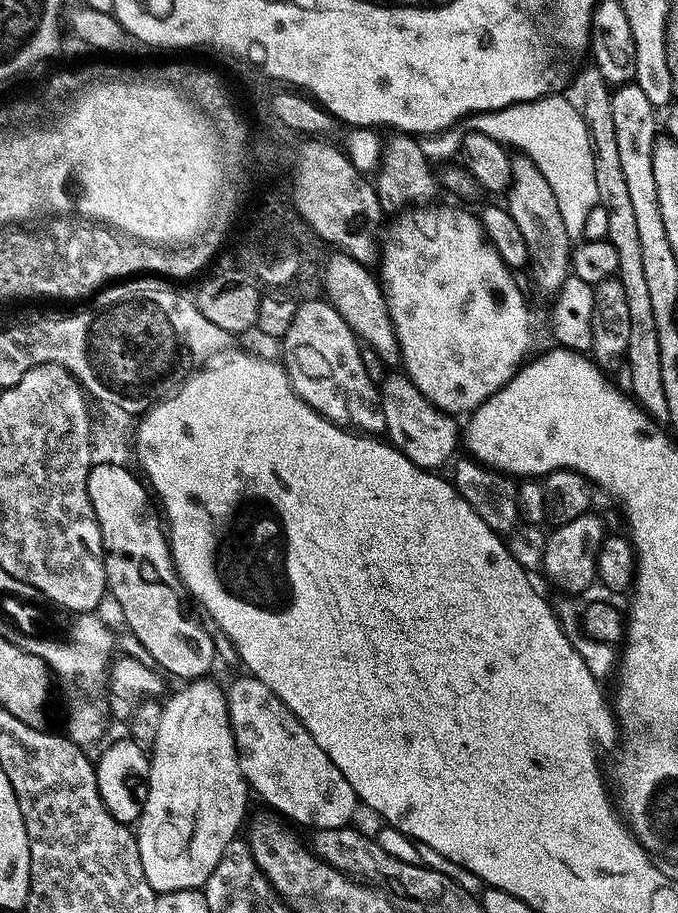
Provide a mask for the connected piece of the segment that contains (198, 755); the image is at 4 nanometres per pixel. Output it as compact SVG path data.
M212 678L191 681L188 685L181 688L184 689L164 704L161 725L157 726L154 730L156 746L154 750L152 749L151 781L148 784L147 802L143 814L136 824L137 840L142 850L148 850L149 863L151 865L152 863L168 864L168 874L172 877L170 890L174 893L180 893L182 890L198 890L207 885L209 878L213 876L214 870L217 869L218 862L235 845L233 842L244 824L250 806L250 796L253 797L254 794L243 773L242 762L230 720L230 706L227 691L224 692L220 685L212 681Z

